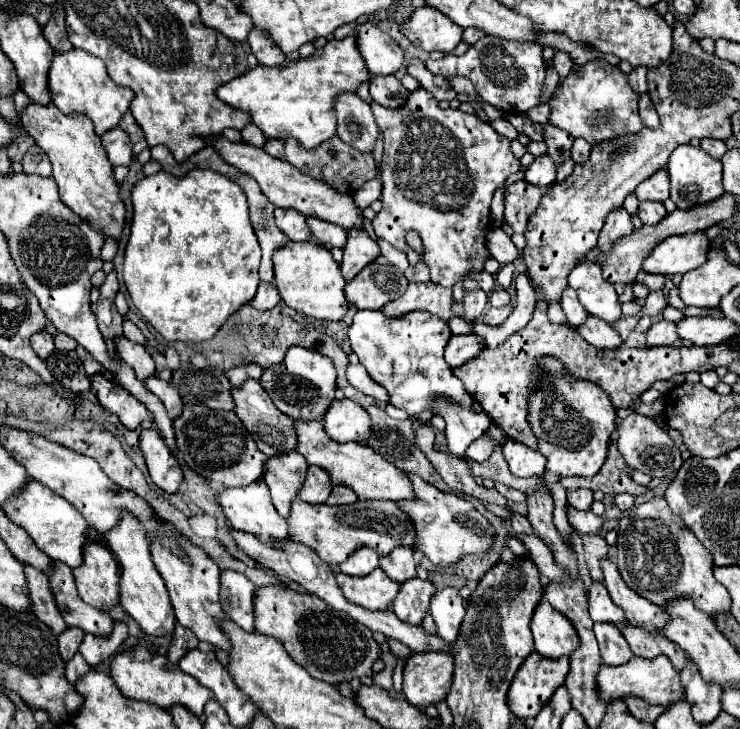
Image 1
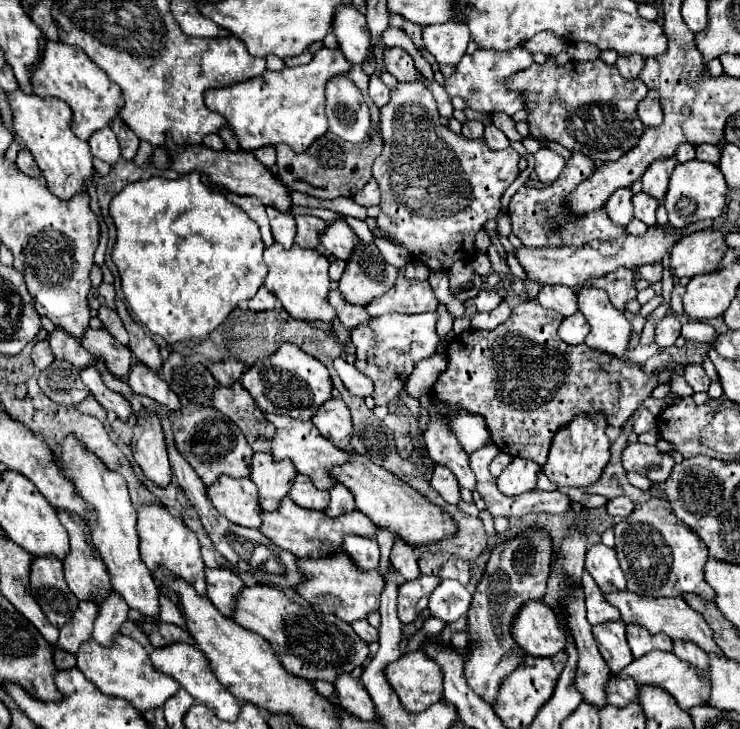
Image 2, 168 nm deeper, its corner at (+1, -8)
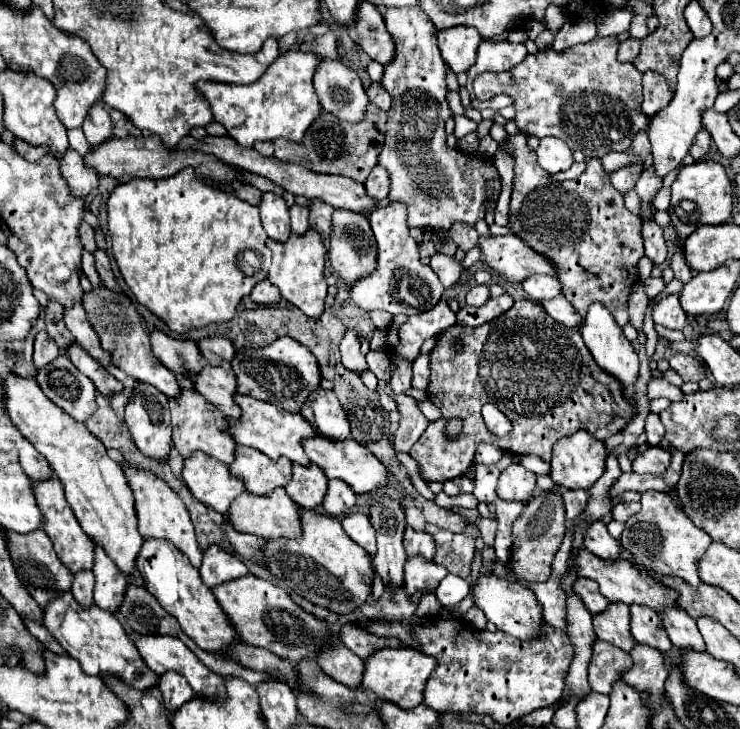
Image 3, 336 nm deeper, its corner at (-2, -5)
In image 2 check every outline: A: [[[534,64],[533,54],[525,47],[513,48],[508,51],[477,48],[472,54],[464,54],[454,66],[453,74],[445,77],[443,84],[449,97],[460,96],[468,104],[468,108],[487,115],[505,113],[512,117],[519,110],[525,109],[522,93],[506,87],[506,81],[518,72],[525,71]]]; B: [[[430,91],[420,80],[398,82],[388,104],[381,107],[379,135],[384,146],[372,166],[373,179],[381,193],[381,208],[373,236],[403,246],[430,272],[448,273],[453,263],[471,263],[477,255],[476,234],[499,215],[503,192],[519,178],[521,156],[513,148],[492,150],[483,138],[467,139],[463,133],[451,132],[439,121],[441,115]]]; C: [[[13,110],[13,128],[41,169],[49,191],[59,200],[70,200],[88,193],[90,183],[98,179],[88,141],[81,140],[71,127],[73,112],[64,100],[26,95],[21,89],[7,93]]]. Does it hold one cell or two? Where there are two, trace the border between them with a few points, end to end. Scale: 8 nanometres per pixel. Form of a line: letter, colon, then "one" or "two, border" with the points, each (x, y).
A: one
B: one
C: one

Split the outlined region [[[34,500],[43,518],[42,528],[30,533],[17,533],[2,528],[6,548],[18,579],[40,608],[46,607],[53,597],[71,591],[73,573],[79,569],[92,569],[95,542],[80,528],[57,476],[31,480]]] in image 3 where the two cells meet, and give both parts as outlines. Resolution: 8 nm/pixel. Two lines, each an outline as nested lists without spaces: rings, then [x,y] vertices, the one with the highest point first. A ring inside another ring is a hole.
[[[52,475],[49,479],[31,480],[31,488],[43,518],[41,529],[52,540],[60,561],[70,569],[72,574],[79,569],[91,570],[94,563],[95,542],[80,528],[76,516],[66,501],[63,485],[57,476]]]
[[[2,528],[2,531],[18,579],[40,608],[46,607],[53,597],[63,596],[65,592],[71,591],[73,574],[60,561],[52,540],[44,530],[39,528],[35,532],[17,533]]]

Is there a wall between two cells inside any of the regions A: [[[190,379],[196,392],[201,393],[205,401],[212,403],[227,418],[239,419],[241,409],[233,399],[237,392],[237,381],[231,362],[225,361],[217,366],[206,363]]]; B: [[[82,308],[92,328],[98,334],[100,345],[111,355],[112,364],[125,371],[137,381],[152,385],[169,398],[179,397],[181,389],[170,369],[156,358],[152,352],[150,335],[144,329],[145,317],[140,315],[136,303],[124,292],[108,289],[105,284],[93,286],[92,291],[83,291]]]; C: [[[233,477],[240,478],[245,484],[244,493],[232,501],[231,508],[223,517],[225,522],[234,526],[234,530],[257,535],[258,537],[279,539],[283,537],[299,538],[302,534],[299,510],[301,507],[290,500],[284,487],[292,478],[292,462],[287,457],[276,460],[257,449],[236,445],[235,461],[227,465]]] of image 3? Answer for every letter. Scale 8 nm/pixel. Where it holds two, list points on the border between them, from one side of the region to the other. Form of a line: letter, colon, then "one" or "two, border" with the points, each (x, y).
A: one
B: one
C: two, border (283, 487), (278, 486), (267, 495), (257, 495), (246, 490)

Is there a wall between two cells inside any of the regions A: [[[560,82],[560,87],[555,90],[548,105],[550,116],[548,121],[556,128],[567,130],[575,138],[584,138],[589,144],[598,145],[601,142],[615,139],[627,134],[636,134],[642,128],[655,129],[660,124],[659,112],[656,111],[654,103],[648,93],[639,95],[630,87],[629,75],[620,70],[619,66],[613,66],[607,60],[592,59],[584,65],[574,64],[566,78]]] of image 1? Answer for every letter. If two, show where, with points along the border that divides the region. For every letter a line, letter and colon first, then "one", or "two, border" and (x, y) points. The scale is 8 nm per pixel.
A: two, border (640, 95), (636, 105), (639, 118), (645, 126)

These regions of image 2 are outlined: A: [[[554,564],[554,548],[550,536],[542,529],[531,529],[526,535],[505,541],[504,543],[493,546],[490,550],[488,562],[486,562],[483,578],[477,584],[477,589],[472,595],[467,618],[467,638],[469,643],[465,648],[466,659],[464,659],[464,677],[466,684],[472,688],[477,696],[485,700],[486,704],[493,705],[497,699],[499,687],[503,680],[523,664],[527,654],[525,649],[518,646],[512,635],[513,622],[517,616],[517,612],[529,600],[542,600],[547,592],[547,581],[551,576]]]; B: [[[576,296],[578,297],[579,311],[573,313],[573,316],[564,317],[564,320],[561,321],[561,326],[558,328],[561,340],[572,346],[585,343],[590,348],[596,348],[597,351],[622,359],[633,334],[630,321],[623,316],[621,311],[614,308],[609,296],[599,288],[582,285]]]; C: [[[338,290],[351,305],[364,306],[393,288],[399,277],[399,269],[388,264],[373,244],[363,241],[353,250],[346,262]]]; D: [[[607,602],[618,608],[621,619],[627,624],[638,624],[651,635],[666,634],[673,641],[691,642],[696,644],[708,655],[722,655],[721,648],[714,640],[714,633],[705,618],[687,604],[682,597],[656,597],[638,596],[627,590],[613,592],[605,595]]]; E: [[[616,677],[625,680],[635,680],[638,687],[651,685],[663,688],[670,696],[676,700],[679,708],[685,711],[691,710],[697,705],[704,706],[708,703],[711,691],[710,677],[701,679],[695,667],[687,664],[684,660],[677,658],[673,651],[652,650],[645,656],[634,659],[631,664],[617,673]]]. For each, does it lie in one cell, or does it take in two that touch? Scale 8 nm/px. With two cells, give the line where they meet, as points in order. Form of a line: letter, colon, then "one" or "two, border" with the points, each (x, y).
A: one
B: two, border (579, 311), (589, 325), (585, 342)
C: one
D: one
E: one

